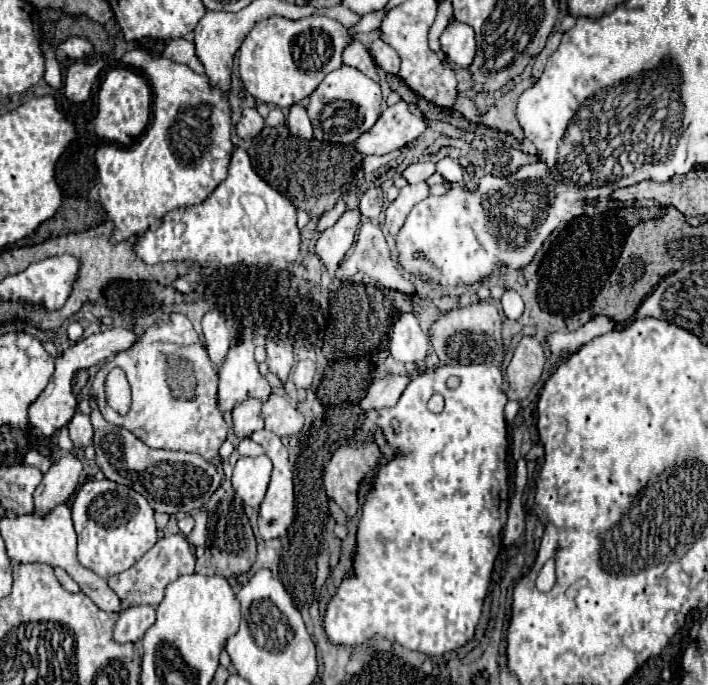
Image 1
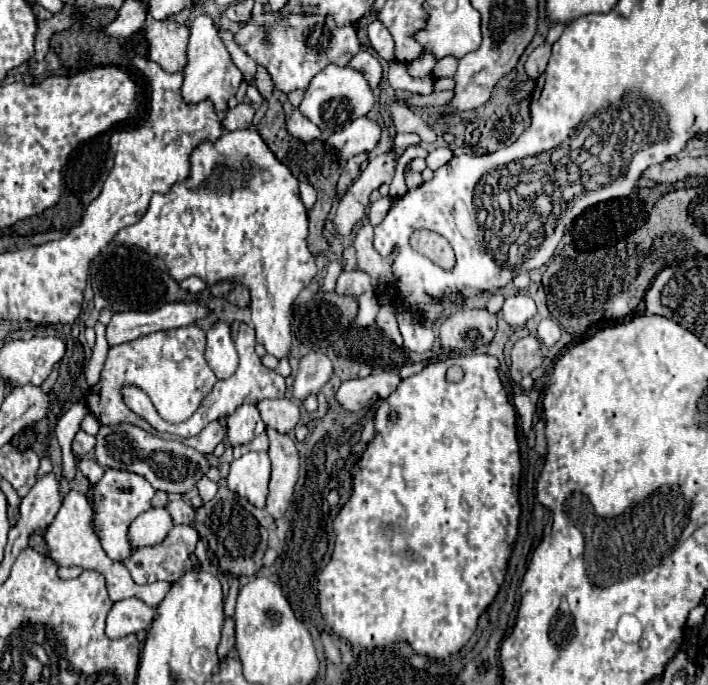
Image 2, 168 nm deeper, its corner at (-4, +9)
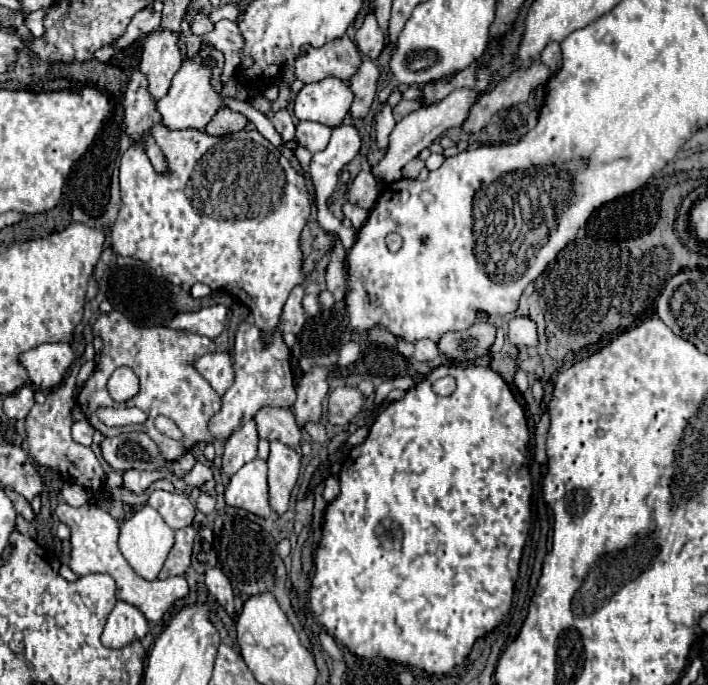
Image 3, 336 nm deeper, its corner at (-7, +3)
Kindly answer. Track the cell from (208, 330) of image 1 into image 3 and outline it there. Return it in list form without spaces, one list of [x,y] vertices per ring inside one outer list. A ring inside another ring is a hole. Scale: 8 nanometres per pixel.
[[[223,351],[207,353],[199,357],[195,367],[219,395],[223,395],[231,387],[235,373],[233,373],[233,363],[231,363],[229,353],[223,353]]]

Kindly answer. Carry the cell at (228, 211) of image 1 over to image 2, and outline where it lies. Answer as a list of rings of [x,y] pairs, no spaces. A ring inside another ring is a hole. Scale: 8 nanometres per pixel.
[[[238,129],[238,131],[224,131],[222,137],[218,137],[216,141],[202,141],[198,147],[194,147],[192,155],[190,155],[190,175],[184,181],[178,181],[170,187],[170,193],[154,193],[148,205],[148,211],[142,215],[142,219],[130,227],[124,227],[122,231],[118,231],[114,235],[114,243],[116,245],[124,245],[124,247],[138,247],[142,251],[146,251],[148,255],[154,255],[158,259],[162,259],[168,267],[168,273],[176,279],[182,281],[190,275],[200,277],[204,283],[214,285],[218,281],[236,281],[242,283],[248,291],[250,291],[250,311],[252,311],[252,323],[256,329],[256,343],[262,343],[266,347],[266,351],[278,359],[288,357],[290,353],[290,317],[292,317],[292,303],[298,297],[298,293],[312,281],[312,277],[316,275],[316,263],[312,253],[308,251],[306,245],[306,237],[308,237],[308,215],[306,215],[306,207],[300,199],[300,191],[298,191],[298,179],[292,175],[292,171],[276,159],[276,155],[268,149],[268,145],[262,141],[262,137],[258,135],[256,129]]]

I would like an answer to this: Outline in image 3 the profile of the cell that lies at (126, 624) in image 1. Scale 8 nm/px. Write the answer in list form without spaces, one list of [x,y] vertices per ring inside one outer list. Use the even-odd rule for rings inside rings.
[[[117,601],[117,605],[107,617],[101,643],[105,647],[119,649],[133,641],[143,639],[147,633],[149,633],[149,621],[143,617],[143,613],[135,609],[135,605]]]

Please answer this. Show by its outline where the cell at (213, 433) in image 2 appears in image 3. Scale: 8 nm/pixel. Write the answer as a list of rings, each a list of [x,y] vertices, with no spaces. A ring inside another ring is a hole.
[[[111,311],[109,315],[101,315],[93,327],[93,333],[101,335],[105,345],[101,353],[101,363],[83,385],[85,393],[83,397],[79,397],[79,407],[85,413],[87,421],[97,431],[101,431],[105,437],[115,437],[119,433],[129,433],[129,431],[143,431],[159,445],[163,457],[167,459],[179,459],[197,443],[209,445],[215,441],[207,429],[207,423],[221,409],[221,397],[215,393],[215,389],[211,389],[211,385],[203,379],[203,375],[195,369],[195,361],[201,355],[213,351],[211,339],[203,335],[187,333],[187,331],[167,329],[167,327],[137,327],[125,315],[117,311]],[[117,367],[131,367],[141,381],[139,395],[135,395],[125,405],[115,403],[107,393],[107,381]],[[87,391],[93,391],[93,393],[87,393]],[[101,407],[139,407],[141,411],[147,413],[147,421],[143,425],[107,427],[97,415]],[[157,415],[165,415],[171,421],[175,421],[185,437],[181,441],[173,441],[165,437],[163,433],[159,433],[153,425]]]

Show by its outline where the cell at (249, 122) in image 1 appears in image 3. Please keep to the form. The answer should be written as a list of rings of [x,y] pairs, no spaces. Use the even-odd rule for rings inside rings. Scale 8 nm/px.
[[[221,109],[213,117],[213,121],[207,125],[207,133],[209,135],[229,135],[229,133],[243,131],[247,123],[249,123],[249,119],[245,115],[233,113],[231,109]]]

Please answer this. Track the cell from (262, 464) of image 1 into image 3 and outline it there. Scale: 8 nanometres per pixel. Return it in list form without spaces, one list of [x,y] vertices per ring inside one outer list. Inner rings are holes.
[[[253,459],[243,465],[229,481],[225,491],[227,505],[245,509],[257,517],[269,517],[269,493],[267,493],[267,461]]]

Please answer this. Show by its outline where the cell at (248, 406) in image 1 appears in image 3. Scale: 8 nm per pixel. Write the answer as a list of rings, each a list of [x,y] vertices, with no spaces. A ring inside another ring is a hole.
[[[255,421],[243,423],[225,443],[223,453],[223,471],[227,475],[235,475],[245,463],[253,461],[257,457],[257,425]]]

